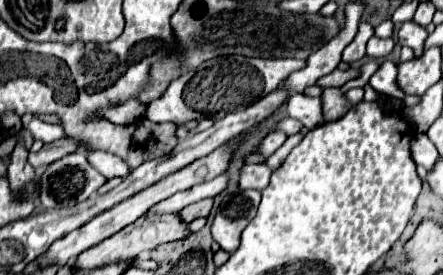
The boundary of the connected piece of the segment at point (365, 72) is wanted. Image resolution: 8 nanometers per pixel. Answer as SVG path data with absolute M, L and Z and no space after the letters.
M370 61L364 64L360 68L360 76L358 78L348 81L340 89L342 90L342 92L346 93L352 88L363 88L369 82L370 77L377 71L378 68L379 64L377 64L375 61Z

